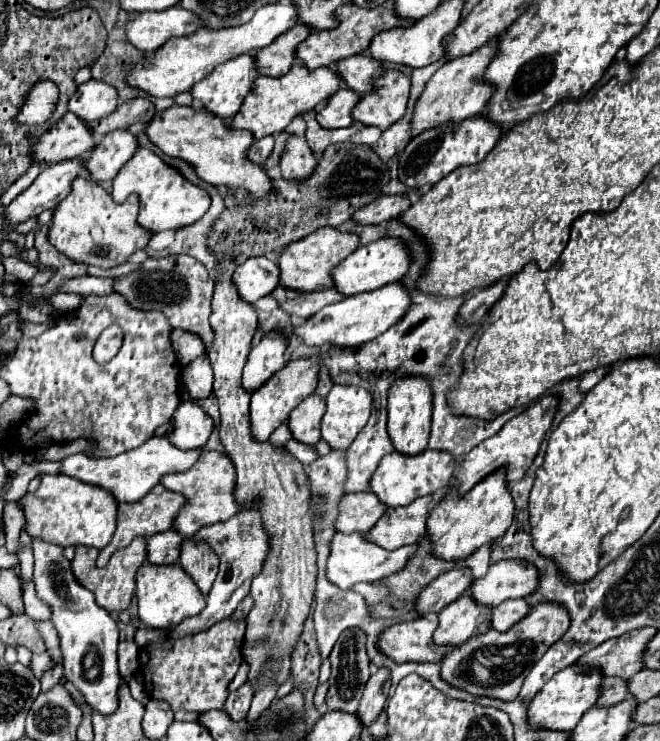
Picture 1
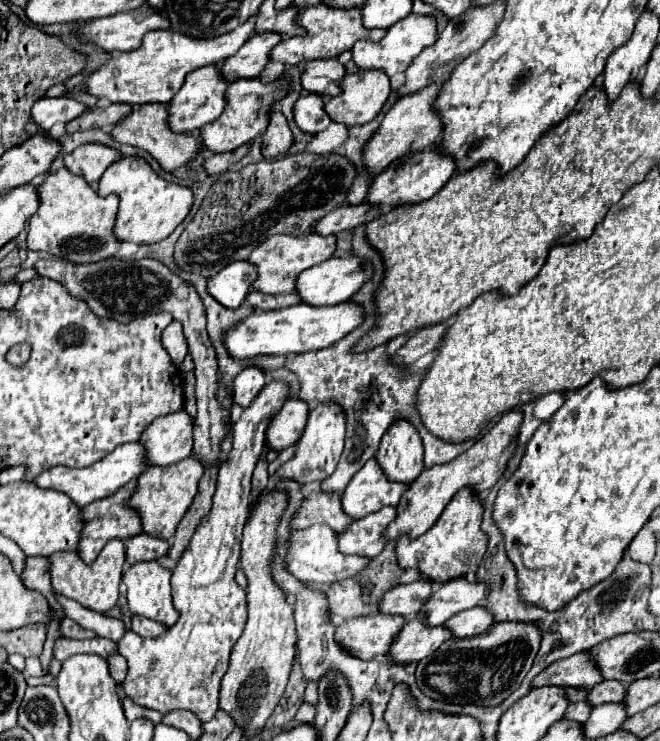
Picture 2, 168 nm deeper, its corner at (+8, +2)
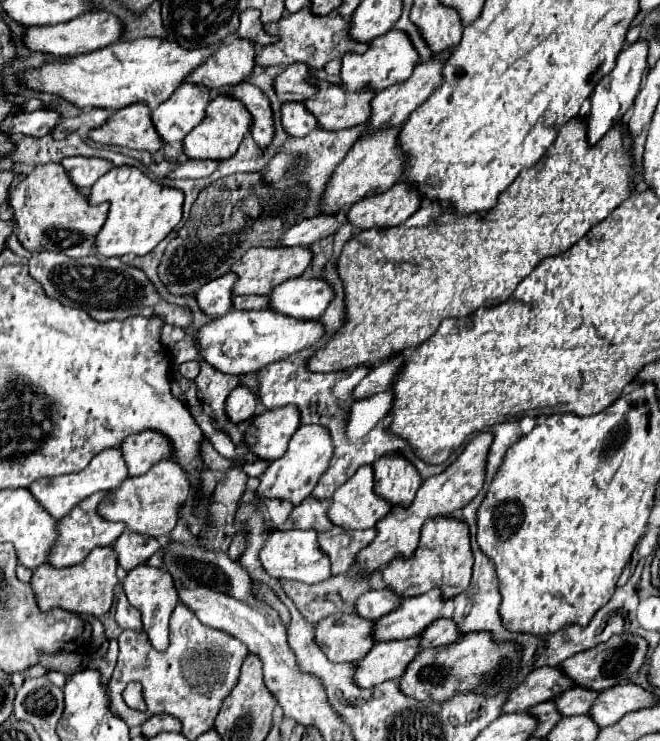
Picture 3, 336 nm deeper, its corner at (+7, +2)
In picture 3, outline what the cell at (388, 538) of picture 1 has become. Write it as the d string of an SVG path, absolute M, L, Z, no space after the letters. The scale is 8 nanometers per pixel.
M333 528L329 532L319 534L319 544L321 550L329 556L333 576L345 574L351 570L355 556L359 550L363 550L371 540L375 538L375 528L371 530L343 530L343 528Z

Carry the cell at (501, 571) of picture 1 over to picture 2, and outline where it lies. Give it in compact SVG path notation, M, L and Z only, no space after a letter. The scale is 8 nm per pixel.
M466 576L452 578L444 582L436 592L432 592L430 600L424 606L424 612L428 616L426 620L432 626L444 624L454 614L478 606L484 598L488 598L488 592L488 584L480 580L468 582Z

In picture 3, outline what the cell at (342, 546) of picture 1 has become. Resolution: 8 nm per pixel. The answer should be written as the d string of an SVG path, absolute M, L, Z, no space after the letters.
M273 530L259 552L259 562L263 570L277 580L283 578L283 580L299 580L305 584L317 584L331 578L329 558L325 552L321 552L315 530L289 530L289 532Z

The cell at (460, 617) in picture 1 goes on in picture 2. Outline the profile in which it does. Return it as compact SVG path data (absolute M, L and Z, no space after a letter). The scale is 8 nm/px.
M416 616L404 624L404 628L398 634L398 638L394 640L388 656L398 664L422 660L422 658L430 656L436 648L440 648L440 644L444 644L444 640L450 640L450 638L452 638L452 634L444 628L444 624L440 624L436 628L428 628L428 624L424 624L424 616Z

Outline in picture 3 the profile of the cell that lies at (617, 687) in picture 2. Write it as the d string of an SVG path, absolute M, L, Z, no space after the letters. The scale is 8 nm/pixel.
M569 688L561 692L561 696L553 698L557 704L557 712L561 710L561 716L577 716L577 714L587 714L597 700L597 692L585 690L585 688Z

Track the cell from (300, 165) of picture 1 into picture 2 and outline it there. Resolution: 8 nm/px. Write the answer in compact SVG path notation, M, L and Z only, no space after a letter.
M274 106L270 112L270 126L264 132L264 142L262 142L262 154L266 158L276 158L288 152L292 146L292 132L288 128L286 116L280 112L280 106Z

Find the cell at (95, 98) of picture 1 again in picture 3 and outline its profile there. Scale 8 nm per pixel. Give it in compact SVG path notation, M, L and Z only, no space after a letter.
M35 110L29 114L23 114L23 112L21 114L9 114L1 122L1 132L7 132L9 136L25 134L25 136L41 138L41 136L49 134L57 122L59 122L59 114L49 112L49 110Z

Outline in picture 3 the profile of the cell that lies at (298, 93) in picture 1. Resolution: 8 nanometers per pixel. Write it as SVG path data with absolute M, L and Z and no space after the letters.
M217 96L209 102L209 108L205 112L205 120L201 120L199 126L195 126L185 138L183 138L183 152L187 158L201 158L201 160L229 160L243 136L249 132L251 128L251 116L249 112L243 108L243 104L239 104L235 98L229 96Z

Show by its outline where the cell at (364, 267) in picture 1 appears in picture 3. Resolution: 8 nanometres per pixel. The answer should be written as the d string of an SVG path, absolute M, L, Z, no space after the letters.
M291 278L269 294L269 308L295 320L319 320L333 298L323 278Z

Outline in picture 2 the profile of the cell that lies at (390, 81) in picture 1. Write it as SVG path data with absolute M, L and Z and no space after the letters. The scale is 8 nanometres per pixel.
M384 72L348 74L342 82L342 94L328 98L324 110L334 122L348 126L372 122L390 96L390 78Z

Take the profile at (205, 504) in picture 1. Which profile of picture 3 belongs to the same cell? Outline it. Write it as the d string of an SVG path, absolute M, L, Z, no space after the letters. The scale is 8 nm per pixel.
M161 460L161 462L153 464L153 468L147 474L135 476L135 478L125 478L117 486L117 490L109 490L105 500L97 506L97 512L101 518L105 518L109 522L123 522L127 526L127 530L131 530L131 532L157 530L157 532L139 532L143 536L151 536L151 538L169 536L179 518L177 510L181 508L181 504L187 500L187 496L191 492L189 480L185 476L187 474L179 468L177 462Z

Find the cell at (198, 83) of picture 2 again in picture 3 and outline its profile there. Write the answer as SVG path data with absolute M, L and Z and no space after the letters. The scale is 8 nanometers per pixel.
M183 82L169 100L151 112L153 126L161 140L167 144L181 142L185 134L203 120L209 102L211 92L207 88Z

